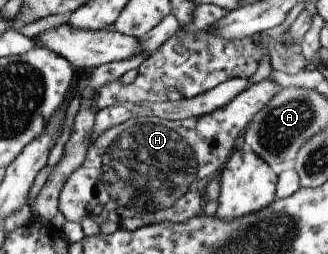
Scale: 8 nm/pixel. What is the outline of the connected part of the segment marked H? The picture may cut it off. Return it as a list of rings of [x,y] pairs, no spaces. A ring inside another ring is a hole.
[[[268,76],[266,80],[251,84],[247,90],[244,90],[241,94],[238,94],[232,102],[226,104],[219,110],[206,114],[203,118],[190,118],[183,120],[167,120],[160,119],[154,116],[152,117],[140,117],[130,118],[127,122],[106,130],[101,136],[98,136],[98,140],[91,144],[88,148],[86,159],[84,163],[64,182],[62,191],[59,195],[59,210],[65,217],[66,221],[80,223],[85,217],[90,217],[92,221],[98,224],[105,223],[107,221],[120,221],[125,218],[140,218],[144,226],[152,223],[160,222],[172,222],[172,223],[186,223],[190,218],[199,216],[204,208],[204,196],[200,196],[202,186],[206,183],[206,176],[211,176],[216,173],[216,170],[229,160],[229,156],[234,146],[234,140],[238,138],[238,135],[247,125],[254,119],[254,116],[264,107],[268,102],[272,101],[272,98],[279,92],[279,88],[282,88],[272,80],[272,76]]]

